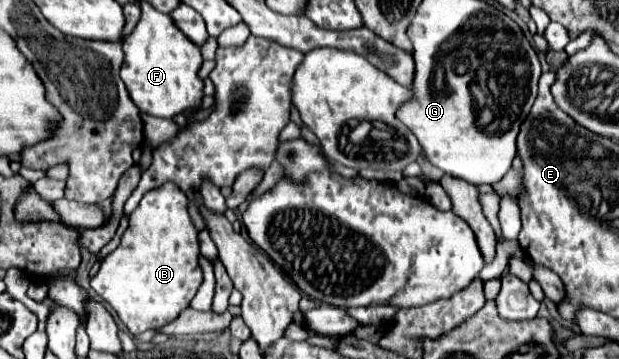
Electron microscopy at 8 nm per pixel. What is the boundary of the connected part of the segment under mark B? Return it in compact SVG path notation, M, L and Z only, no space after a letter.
M165 183L143 195L137 209L129 215L129 227L125 229L119 247L103 259L97 275L91 279L91 287L103 301L107 301L117 311L117 317L131 335L141 335L147 329L165 327L167 323L177 319L183 309L189 307L203 281L197 259L199 241L197 229L193 227L187 213L187 197L173 183Z

